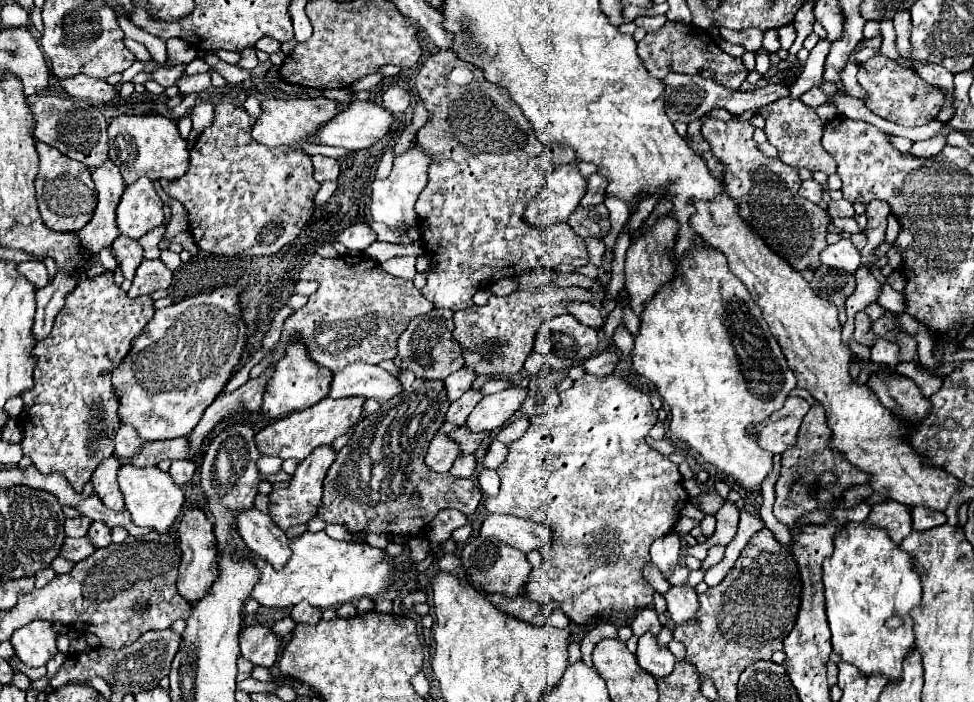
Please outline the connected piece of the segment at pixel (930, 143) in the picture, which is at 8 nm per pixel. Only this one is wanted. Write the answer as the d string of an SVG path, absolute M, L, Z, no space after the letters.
M944 130L942 134L934 136L930 140L914 142L914 146L910 148L910 154L912 156L936 156L946 146L946 134L948 134L948 130Z

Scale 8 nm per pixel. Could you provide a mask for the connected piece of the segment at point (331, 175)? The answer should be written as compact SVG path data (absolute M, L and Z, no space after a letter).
M317 154L311 157L314 167L314 178L318 182L326 182L326 180L336 180L340 174L340 166L334 158L326 158L326 156Z

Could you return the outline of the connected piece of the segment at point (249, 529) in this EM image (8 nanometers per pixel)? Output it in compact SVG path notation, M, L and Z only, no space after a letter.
M252 508L238 514L236 524L246 546L254 548L254 552L268 560L274 568L282 568L290 560L292 552L288 546L288 538L268 514Z

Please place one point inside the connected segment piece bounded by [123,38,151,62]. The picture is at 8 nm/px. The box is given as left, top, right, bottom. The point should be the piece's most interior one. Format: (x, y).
(139, 50)

